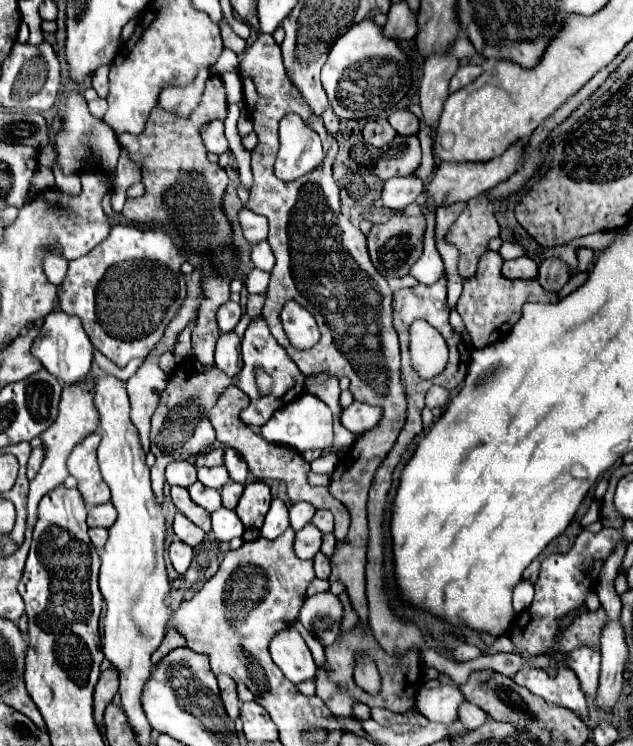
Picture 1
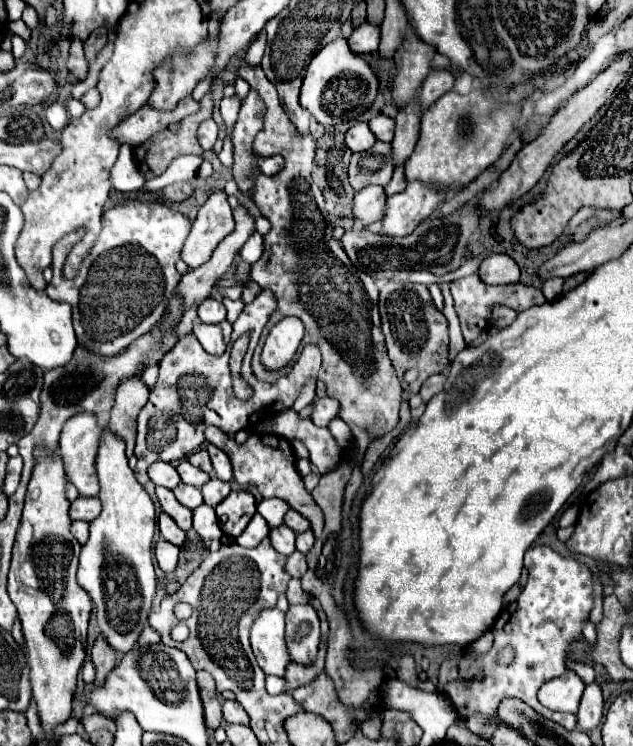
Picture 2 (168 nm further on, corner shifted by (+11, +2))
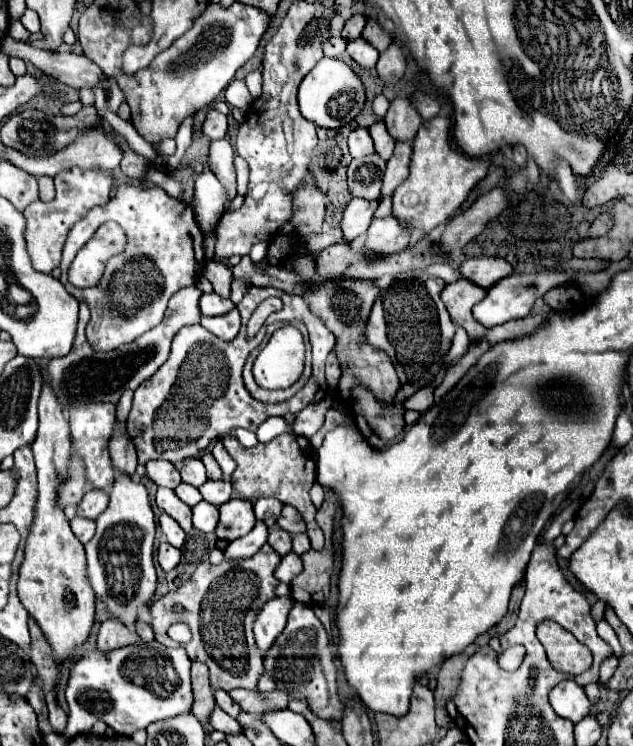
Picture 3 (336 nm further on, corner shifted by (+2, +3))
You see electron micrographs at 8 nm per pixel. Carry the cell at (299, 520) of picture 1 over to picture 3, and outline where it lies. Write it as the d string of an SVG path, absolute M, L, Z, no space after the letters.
M256 499L254 501L254 515L258 521L264 521L270 529L274 527L274 521L278 519L278 513L282 511L282 503L274 499Z

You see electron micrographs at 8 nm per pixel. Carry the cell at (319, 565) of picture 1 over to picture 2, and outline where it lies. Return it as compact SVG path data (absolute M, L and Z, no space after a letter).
M293 552L293 554L287 558L285 570L289 570L289 574L291 574L293 578L301 578L301 576L309 570L307 560L305 560L305 554L301 554L301 552Z

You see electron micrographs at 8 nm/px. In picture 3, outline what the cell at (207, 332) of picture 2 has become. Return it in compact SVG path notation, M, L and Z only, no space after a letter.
M232 309L218 317L202 317L200 325L224 341L232 341L232 337L236 337L240 329L240 313L238 309Z

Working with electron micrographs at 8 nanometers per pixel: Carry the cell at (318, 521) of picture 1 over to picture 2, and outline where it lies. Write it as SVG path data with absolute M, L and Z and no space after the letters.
M289 510L289 512L285 514L285 524L287 524L289 528L293 528L295 532L311 530L311 522L309 522L305 516L301 516L299 512L295 512L295 510Z

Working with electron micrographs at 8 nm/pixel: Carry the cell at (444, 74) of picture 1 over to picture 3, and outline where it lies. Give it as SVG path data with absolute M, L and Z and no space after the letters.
M396 143L394 155L386 163L386 171L384 171L384 177L382 177L382 193L380 193L380 199L392 195L394 189L408 177L410 149L412 149L412 143Z

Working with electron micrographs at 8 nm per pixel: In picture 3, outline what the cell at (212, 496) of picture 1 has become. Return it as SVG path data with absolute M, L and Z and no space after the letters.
M180 483L180 485L174 489L174 493L176 493L176 495L178 495L178 499L182 499L188 507L194 507L196 503L200 503L200 501L202 501L202 497L200 497L198 489L196 489L196 487L192 487L192 485L186 485L186 483Z

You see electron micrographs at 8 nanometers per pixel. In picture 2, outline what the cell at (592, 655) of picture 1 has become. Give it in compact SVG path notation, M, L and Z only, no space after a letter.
M567 670L561 678L549 680L539 690L539 702L549 710L559 712L577 712L579 700L583 694L583 680L577 676L575 670Z

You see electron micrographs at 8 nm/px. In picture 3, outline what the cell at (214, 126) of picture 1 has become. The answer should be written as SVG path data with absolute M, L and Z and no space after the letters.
M210 109L206 113L202 131L208 139L222 139L226 135L226 115L222 115L218 109Z

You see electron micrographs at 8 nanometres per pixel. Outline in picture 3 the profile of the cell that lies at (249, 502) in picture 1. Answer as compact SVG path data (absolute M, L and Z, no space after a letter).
M230 499L224 505L220 505L220 521L216 525L218 539L234 541L254 527L256 517L250 505L252 505L250 501L242 499Z

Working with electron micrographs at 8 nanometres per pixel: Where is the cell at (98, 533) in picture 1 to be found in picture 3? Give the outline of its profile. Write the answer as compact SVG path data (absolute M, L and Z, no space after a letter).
M76 515L74 519L70 519L70 529L82 543L88 543L94 537L96 523L92 519L82 519L82 517Z

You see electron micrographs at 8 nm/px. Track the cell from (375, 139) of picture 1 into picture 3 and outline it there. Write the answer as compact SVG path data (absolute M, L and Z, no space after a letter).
M354 129L348 135L348 147L352 157L366 157L374 153L374 141L370 141L368 129Z

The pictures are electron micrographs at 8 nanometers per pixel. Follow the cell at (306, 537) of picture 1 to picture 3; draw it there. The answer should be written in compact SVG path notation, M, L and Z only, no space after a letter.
M274 527L270 533L268 533L268 545L278 553L278 555L286 555L290 553L290 533L282 533L282 529Z

